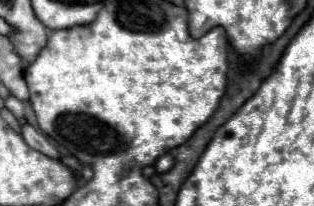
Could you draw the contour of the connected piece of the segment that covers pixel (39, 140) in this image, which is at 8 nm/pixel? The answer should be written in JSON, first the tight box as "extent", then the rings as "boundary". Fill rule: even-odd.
{"extent":[20,120,60,160],"boundary":[[[20,120],[20,126],[22,126],[22,136],[24,136],[24,140],[26,140],[26,144],[28,144],[30,148],[46,154],[48,158],[60,160],[58,150],[48,142],[48,138],[46,138],[40,130],[36,130],[34,126],[30,126],[30,124],[26,124],[26,122],[22,122],[22,120]]]}

